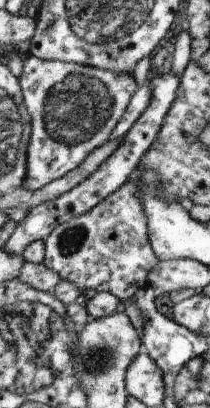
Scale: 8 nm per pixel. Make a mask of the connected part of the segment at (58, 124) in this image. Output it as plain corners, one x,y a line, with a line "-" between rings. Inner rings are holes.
35,56
24,60
19,77
24,92
26,107
32,116
32,135
29,143
29,171
24,189
34,191
68,175
73,169
84,164
98,148
105,146
113,135
113,129
119,125
137,94
137,81
133,73
115,73
87,65
75,65
74,62
39,59

